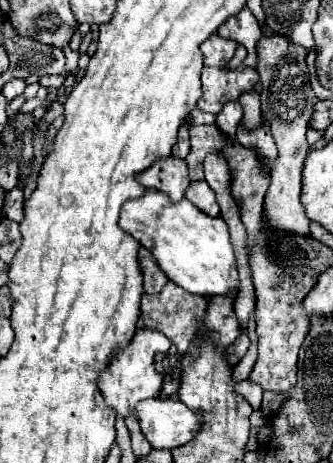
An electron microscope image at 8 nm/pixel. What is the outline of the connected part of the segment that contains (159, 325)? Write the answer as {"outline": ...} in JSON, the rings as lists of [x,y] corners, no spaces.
{"outline":[[[168,282],[162,288],[162,292],[158,292],[158,294],[142,294],[142,306],[140,306],[142,314],[140,314],[140,318],[142,318],[146,328],[166,334],[170,338],[170,342],[178,348],[178,352],[184,356],[194,342],[212,338],[212,330],[206,330],[206,334],[204,334],[206,326],[202,324],[202,318],[206,318],[206,308],[208,308],[206,298],[188,294],[184,288],[176,286],[174,282]]]}

